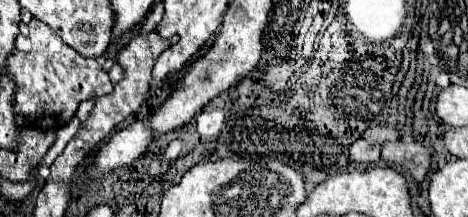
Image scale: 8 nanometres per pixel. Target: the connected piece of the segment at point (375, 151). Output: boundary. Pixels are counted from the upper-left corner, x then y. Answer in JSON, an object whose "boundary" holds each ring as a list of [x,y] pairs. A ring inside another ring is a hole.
{"boundary":[[[359,139],[351,145],[349,153],[351,153],[351,159],[357,163],[377,163],[381,159],[381,145]]]}

